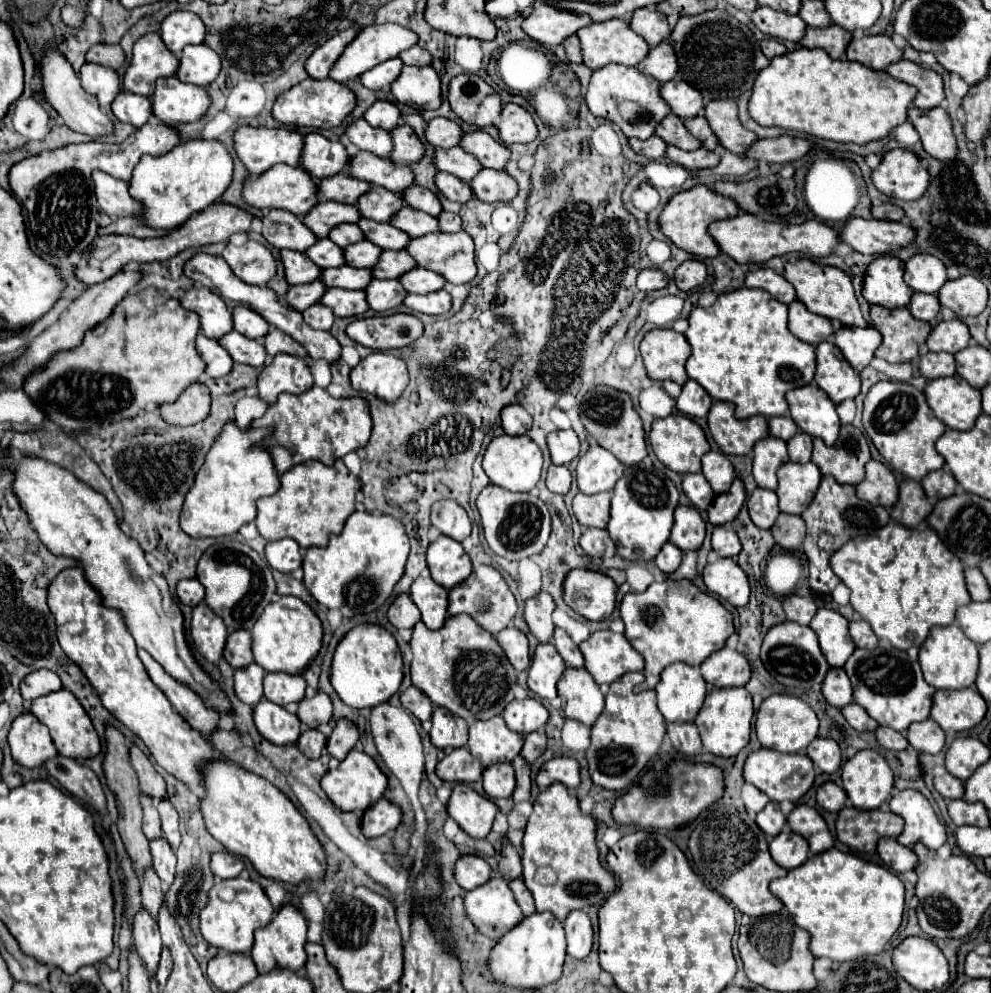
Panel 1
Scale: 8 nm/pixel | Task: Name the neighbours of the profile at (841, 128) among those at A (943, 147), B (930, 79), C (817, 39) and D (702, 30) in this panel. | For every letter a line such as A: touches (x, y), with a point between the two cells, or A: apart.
A: touches (907, 110)
B: touches (905, 83)
C: touches (823, 50)
D: touches (757, 76)

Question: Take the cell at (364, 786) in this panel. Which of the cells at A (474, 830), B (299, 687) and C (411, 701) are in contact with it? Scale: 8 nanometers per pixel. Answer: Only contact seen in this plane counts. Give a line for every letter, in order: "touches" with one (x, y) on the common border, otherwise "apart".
A: apart
B: apart
C: apart

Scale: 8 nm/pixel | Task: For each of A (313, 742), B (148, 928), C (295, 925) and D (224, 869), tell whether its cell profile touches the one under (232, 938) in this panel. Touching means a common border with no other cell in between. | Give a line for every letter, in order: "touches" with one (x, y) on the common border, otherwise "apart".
A: apart
B: apart
C: touches (260, 927)
D: touches (227, 878)

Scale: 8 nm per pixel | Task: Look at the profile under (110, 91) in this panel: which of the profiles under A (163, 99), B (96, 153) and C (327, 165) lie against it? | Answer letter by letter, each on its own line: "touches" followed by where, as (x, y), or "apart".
A: apart
B: apart
C: apart

